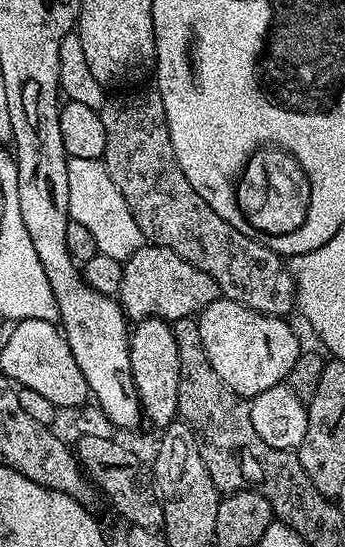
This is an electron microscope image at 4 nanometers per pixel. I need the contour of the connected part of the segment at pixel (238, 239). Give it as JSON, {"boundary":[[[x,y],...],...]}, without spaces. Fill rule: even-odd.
{"boundary":[[[141,89],[139,99],[111,102],[111,105],[115,105],[111,107],[111,117],[101,117],[105,134],[105,172],[110,175],[115,189],[119,189],[123,201],[127,201],[127,209],[131,209],[131,217],[135,217],[135,225],[139,225],[142,236],[150,244],[171,249],[176,255],[183,257],[183,261],[203,269],[203,273],[211,276],[221,287],[224,298],[233,299],[264,315],[288,316],[288,311],[292,312],[295,307],[295,288],[288,266],[276,251],[262,247],[260,243],[223,221],[223,217],[219,217],[219,213],[215,213],[215,209],[211,209],[211,205],[207,205],[207,201],[203,201],[203,197],[195,193],[195,185],[187,181],[187,173],[183,173],[175,157],[160,91]]]}

